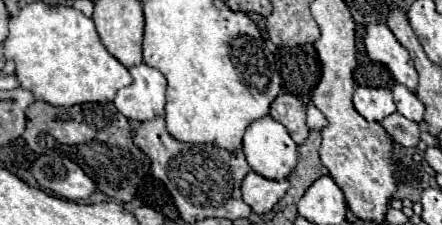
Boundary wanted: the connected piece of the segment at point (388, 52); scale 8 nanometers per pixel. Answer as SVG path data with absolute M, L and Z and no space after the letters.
M368 25L364 45L372 61L386 65L398 83L410 91L416 91L418 73L414 69L414 63L408 51L396 41L394 33L386 25Z

